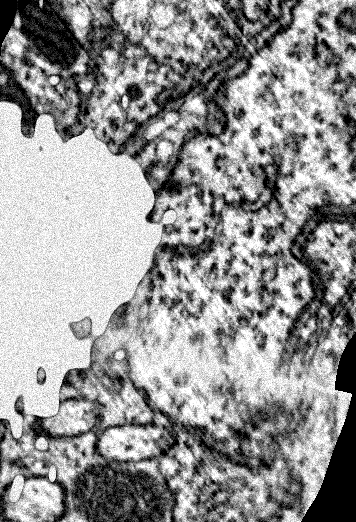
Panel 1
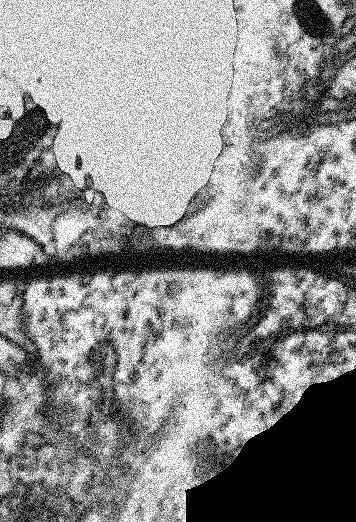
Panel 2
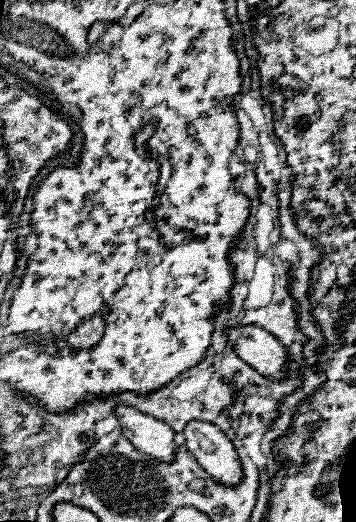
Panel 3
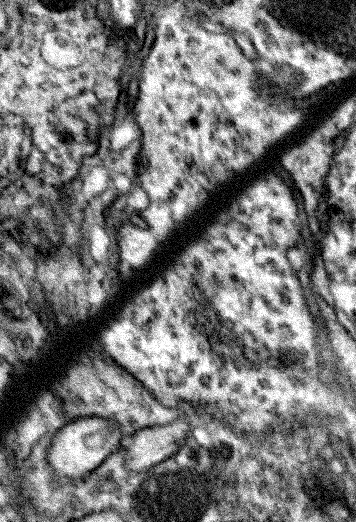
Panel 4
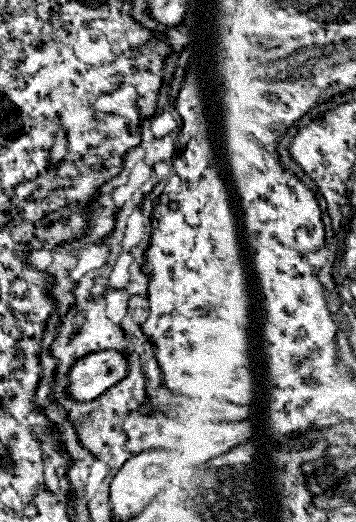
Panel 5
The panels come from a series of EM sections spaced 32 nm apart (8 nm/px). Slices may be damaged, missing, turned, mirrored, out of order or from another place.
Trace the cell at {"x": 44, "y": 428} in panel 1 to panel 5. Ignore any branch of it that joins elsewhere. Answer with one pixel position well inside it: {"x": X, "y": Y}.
{"x": 132, "y": 486}

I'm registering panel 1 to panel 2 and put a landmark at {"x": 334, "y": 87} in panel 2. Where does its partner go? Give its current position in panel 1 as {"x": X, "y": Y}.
{"x": 243, "y": 11}

